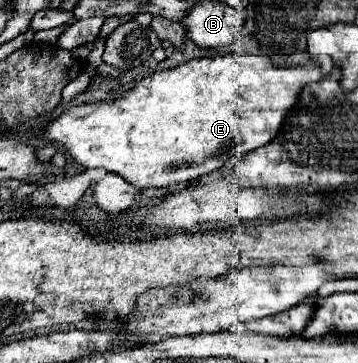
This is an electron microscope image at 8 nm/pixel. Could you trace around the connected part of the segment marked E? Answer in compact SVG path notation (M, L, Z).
M224 54L188 60L176 68L154 72L136 82L122 98L114 102L80 104L66 110L42 130L42 140L62 146L80 168L104 168L122 176L136 188L170 186L176 182L196 180L224 166L234 154L248 154L268 144L280 130L284 116L298 102L298 92L308 82L322 78L314 62L296 68L282 68L270 56Z

